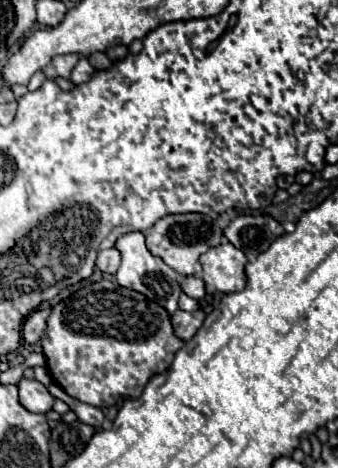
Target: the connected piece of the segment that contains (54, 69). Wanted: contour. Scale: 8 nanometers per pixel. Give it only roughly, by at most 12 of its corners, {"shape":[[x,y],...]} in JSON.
{"shape":[[61,54],[43,68],[47,78],[69,78],[79,54]]}

